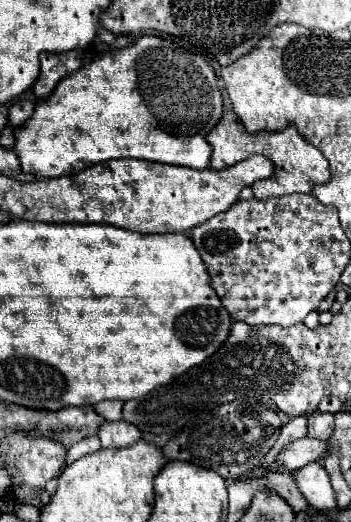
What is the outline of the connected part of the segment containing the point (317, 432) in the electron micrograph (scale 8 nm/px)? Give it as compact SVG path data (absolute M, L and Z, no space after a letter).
M314 412L308 418L308 436L318 438L318 440L328 440L334 432L334 414L324 414L324 412Z

